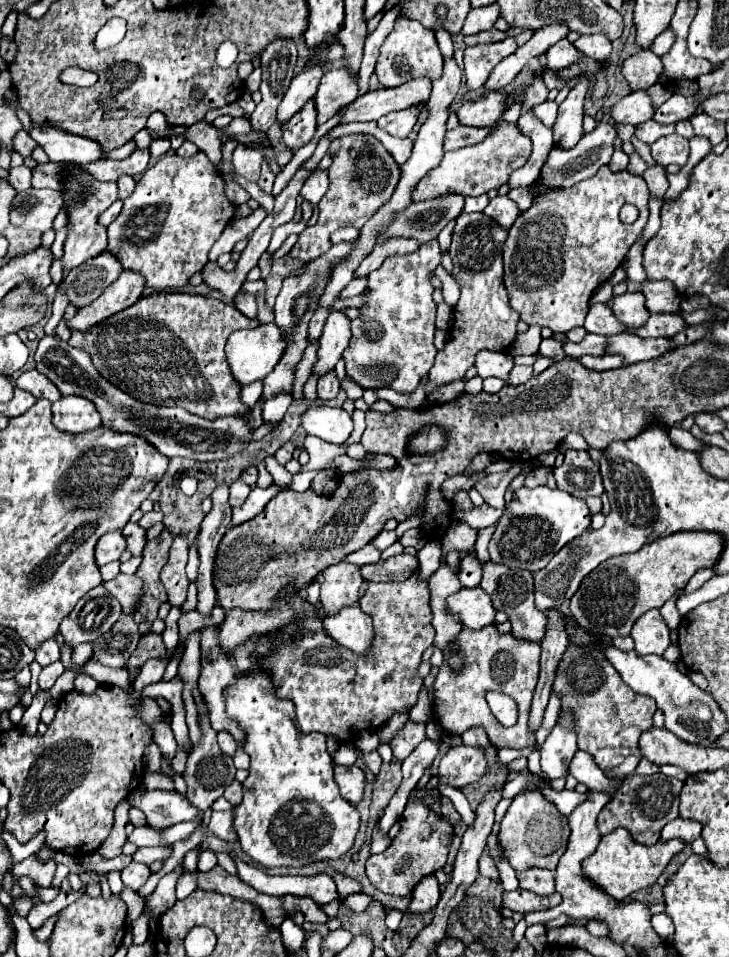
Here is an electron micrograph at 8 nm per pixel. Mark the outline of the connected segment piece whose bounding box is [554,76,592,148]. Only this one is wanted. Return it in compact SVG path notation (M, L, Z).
M580 76L572 86L568 98L558 108L558 120L554 124L554 142L562 148L572 148L582 138L582 118L584 118L584 100L592 88L592 78Z

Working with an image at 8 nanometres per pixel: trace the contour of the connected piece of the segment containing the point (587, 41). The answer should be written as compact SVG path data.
M581 35L573 44L588 57L607 60L611 54L611 42L603 35Z

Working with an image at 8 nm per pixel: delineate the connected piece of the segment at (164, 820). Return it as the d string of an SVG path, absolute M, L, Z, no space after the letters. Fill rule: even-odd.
M134 790L128 798L130 806L140 808L146 814L148 824L154 828L168 828L176 822L188 822L200 814L196 806L188 804L188 798L176 790Z

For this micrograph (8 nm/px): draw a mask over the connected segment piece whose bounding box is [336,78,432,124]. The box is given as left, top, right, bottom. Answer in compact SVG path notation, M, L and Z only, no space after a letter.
M416 78L396 88L368 90L366 94L358 96L354 102L344 106L344 110L338 110L336 114L340 116L340 124L378 120L388 112L406 110L414 104L426 102L430 96L430 88L432 82L428 78Z

